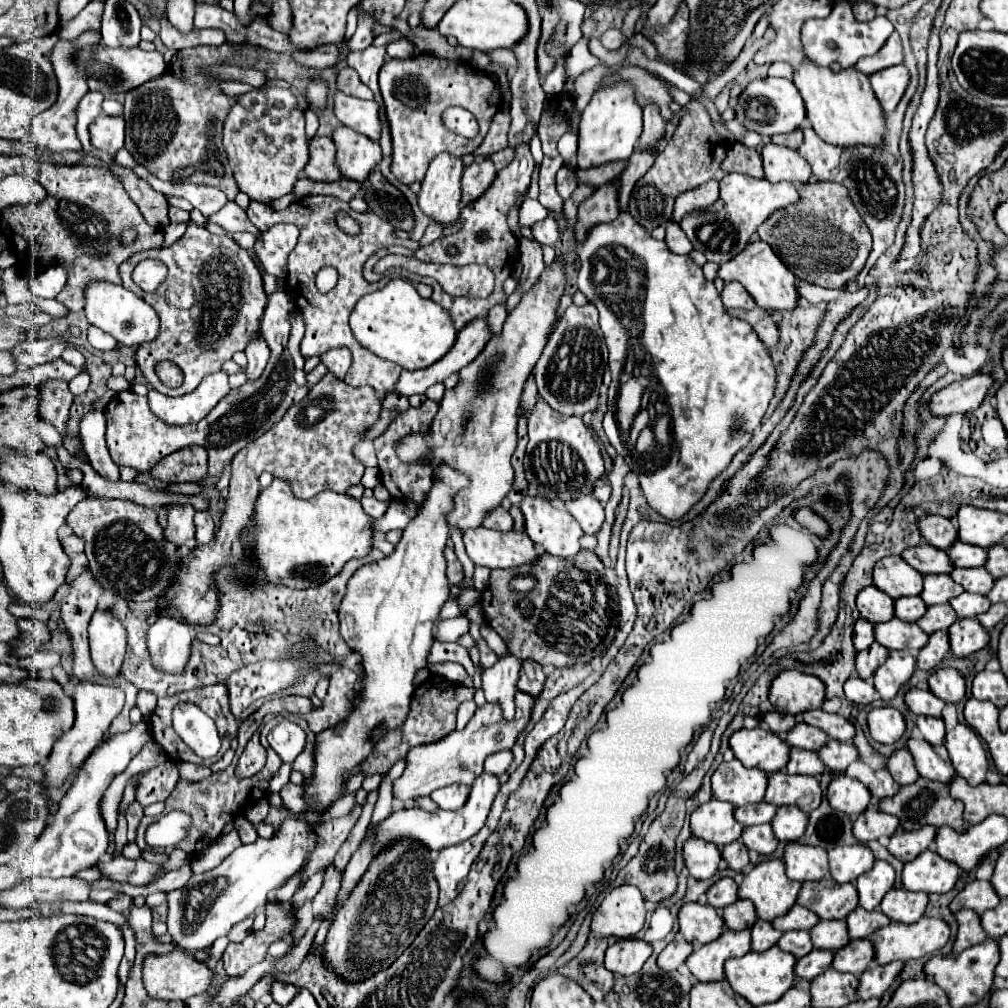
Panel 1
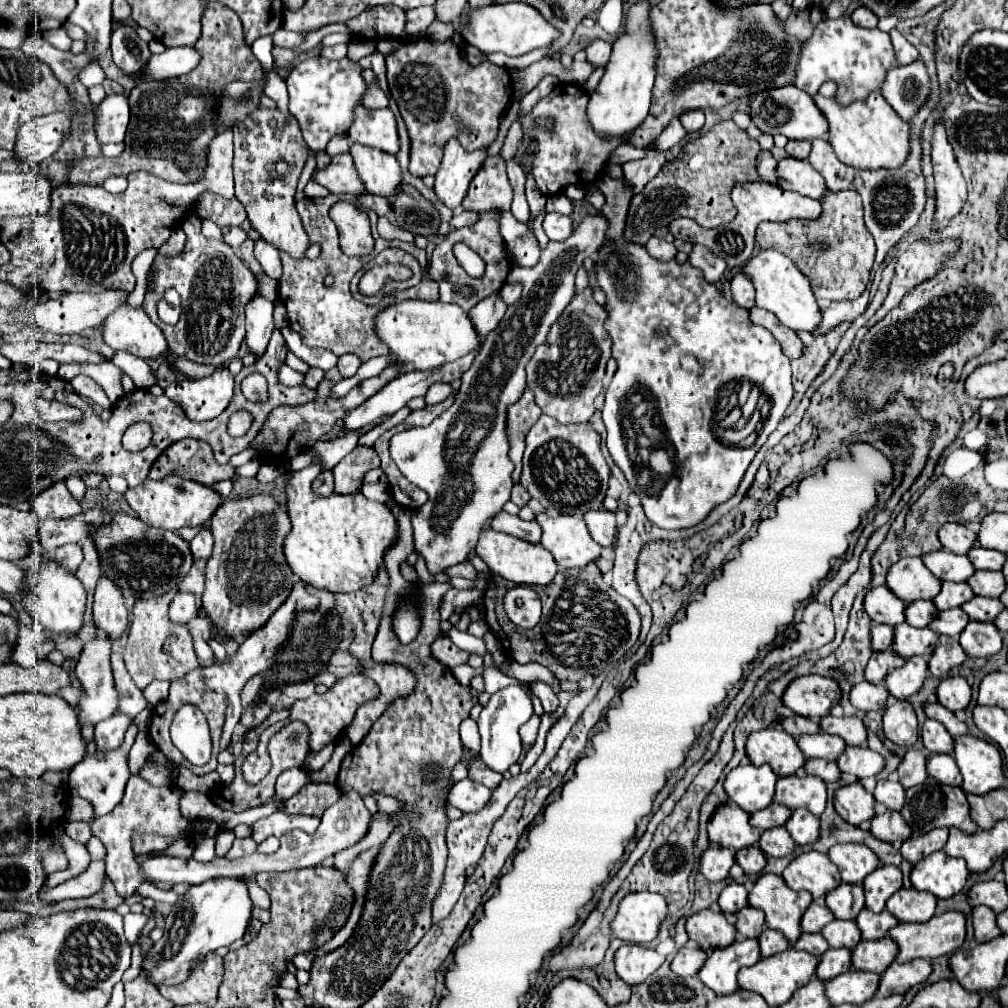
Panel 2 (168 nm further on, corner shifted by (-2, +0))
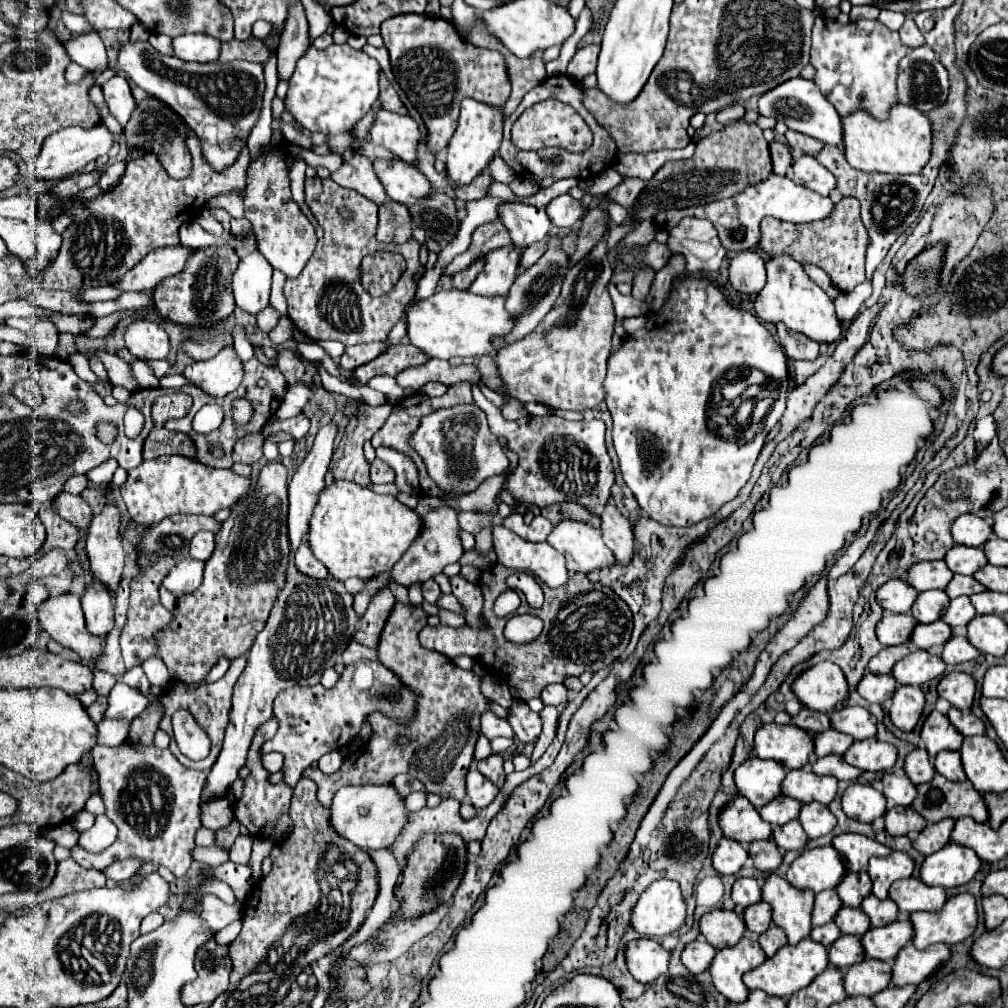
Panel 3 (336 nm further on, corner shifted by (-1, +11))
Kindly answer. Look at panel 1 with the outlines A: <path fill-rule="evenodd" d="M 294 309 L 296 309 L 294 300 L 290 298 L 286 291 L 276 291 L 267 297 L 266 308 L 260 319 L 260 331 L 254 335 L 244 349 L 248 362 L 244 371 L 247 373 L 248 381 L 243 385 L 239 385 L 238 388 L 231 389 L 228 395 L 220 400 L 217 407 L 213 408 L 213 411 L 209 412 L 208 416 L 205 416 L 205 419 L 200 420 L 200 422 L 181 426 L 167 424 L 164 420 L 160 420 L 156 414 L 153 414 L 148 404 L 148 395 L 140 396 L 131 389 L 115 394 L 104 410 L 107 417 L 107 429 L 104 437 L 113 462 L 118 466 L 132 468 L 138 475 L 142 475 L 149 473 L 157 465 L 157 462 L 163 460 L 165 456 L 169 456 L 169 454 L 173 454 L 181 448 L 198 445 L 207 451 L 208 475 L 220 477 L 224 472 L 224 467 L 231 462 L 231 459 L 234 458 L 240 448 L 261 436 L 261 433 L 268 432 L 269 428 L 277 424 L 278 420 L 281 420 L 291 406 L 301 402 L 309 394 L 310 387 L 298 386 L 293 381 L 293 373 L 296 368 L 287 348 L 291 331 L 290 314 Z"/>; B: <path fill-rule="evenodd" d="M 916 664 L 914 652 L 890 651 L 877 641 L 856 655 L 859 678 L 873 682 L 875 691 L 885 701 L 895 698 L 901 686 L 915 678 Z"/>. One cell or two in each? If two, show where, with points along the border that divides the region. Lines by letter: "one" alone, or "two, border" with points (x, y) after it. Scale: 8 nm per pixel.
A: two, border (260, 330), (269, 348), (269, 357), (262, 372), (255, 379), (248, 381)
B: two, border (890, 651), (887, 659), (874, 672), (873, 681)

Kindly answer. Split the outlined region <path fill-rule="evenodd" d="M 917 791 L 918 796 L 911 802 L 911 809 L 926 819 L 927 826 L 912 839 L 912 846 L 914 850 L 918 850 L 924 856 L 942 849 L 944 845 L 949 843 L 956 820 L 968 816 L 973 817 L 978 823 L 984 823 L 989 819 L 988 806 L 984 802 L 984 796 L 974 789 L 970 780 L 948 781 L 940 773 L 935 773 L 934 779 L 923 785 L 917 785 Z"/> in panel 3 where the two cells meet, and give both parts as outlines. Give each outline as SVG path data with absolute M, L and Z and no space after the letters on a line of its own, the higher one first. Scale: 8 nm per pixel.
M935 773L934 779L923 785L917 785L918 796L911 802L911 809L926 819L927 824L951 818L954 820L968 816L973 817L978 823L987 822L989 819L988 806L984 802L983 794L971 785L970 780L964 782L948 781L946 777Z
M947 818L936 823L927 824L920 834L912 839L914 850L918 850L924 856L938 851L951 840L951 833L956 820Z

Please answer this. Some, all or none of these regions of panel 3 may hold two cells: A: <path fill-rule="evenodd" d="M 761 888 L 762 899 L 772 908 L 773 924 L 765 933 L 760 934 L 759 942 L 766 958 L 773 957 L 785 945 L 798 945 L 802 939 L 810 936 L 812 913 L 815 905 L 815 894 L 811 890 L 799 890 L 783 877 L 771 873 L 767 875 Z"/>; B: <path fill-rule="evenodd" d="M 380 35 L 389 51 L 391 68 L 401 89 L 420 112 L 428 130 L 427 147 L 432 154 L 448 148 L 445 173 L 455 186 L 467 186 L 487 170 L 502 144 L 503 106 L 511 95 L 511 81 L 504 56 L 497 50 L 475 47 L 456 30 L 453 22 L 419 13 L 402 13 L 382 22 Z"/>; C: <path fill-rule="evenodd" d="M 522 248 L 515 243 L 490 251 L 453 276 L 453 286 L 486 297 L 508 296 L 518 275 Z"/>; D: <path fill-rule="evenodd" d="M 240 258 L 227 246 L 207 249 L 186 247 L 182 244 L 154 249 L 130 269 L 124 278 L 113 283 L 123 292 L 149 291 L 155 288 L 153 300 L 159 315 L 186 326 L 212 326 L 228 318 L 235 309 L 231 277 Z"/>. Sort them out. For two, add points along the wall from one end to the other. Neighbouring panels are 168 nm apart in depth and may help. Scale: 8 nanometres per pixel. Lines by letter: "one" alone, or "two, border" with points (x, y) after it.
A: two, border (773, 924), (785, 933), (789, 943)
B: two, border (502, 108), (471, 97), (465, 98), (460, 104), (457, 126), (447, 146)
C: two, border (484, 257), (481, 270), (469, 284), (469, 289)
D: two, border (195, 250), (179, 272), (167, 276), (154, 287)

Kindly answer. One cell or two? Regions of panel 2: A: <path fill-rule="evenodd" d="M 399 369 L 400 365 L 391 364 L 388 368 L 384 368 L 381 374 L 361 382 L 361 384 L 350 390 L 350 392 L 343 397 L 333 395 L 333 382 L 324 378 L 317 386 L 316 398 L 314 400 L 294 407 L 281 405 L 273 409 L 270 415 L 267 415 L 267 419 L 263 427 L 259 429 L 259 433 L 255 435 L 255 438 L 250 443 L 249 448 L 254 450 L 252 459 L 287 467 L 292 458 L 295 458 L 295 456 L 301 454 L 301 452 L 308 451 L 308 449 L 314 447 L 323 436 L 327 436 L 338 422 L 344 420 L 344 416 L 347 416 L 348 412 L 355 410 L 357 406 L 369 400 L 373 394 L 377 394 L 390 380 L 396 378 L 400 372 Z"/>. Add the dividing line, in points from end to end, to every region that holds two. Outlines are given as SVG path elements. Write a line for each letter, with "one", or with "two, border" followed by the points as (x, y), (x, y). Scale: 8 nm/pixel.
A: one

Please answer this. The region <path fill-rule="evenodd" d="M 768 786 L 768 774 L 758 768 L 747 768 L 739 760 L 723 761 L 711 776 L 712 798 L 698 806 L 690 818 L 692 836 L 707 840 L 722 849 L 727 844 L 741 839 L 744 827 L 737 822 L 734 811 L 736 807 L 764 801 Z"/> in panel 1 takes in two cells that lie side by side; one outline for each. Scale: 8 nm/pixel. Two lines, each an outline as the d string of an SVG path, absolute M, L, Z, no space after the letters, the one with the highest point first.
M739 760L723 761L711 776L712 798L741 807L764 801L768 774L758 768L747 768Z
M711 798L691 814L692 836L707 840L720 849L741 839L744 827L737 822L735 810L733 804Z

